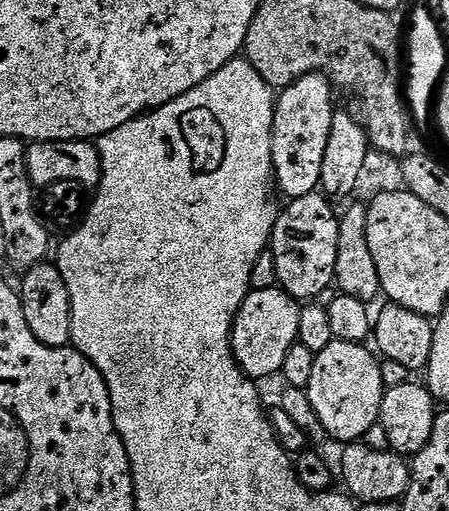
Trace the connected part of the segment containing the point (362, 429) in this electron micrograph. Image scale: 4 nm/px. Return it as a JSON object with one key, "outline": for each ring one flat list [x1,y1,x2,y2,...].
{"outline":[[335,339,315,355,312,378,304,391,329,439,358,442,370,427,379,423,378,415,382,409,384,391,380,378,380,360,368,349,366,344]]}

